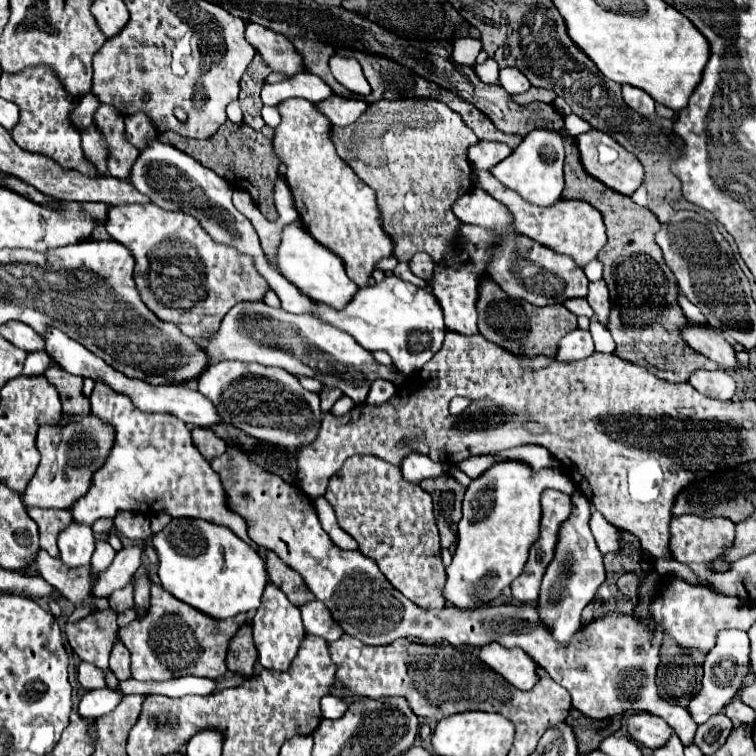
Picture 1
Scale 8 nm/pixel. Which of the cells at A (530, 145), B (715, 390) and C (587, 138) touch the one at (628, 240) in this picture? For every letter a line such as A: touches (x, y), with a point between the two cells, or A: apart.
A: touches (563, 165)
B: touches (701, 368)
C: touches (594, 176)

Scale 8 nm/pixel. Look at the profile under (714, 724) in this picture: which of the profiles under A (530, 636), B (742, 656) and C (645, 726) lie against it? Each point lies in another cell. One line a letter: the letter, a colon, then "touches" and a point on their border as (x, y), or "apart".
A: touches (695, 734)
B: touches (710, 717)
C: apart

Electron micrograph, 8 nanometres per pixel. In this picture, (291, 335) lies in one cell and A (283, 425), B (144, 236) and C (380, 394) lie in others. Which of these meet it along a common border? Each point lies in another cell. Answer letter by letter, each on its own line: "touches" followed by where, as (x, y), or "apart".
A: touches (258, 364)
B: touches (227, 312)
C: touches (375, 380)

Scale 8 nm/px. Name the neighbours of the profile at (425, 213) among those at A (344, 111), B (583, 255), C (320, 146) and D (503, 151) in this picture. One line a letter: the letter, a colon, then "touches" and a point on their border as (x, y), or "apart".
A: touches (354, 121)
B: touches (473, 179)
C: touches (368, 186)
D: touches (467, 154)

